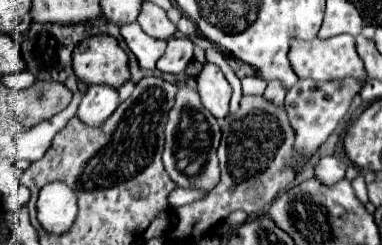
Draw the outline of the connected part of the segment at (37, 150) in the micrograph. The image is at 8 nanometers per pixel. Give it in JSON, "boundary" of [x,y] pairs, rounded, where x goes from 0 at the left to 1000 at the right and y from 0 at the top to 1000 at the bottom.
{"boundary":[[[199,376],[194,384],[194,408],[183,416],[183,433],[168,449],[168,457],[157,457],[157,465],[147,465],[141,482],[131,482],[131,490],[120,490],[120,498],[105,498],[105,506],[94,506],[89,522],[79,522],[79,531],[68,531],[63,547],[52,547],[47,563],[42,563],[42,612],[47,612],[47,637],[58,645],[58,653],[73,653],[73,661],[94,661],[99,645],[110,645],[115,629],[120,629],[120,612],[131,604],[131,588],[136,588],[136,563],[173,514],[173,498],[199,465],[199,441],[204,441],[204,408],[199,408],[199,392],[209,384],[209,400],[215,400],[215,376]]]}

